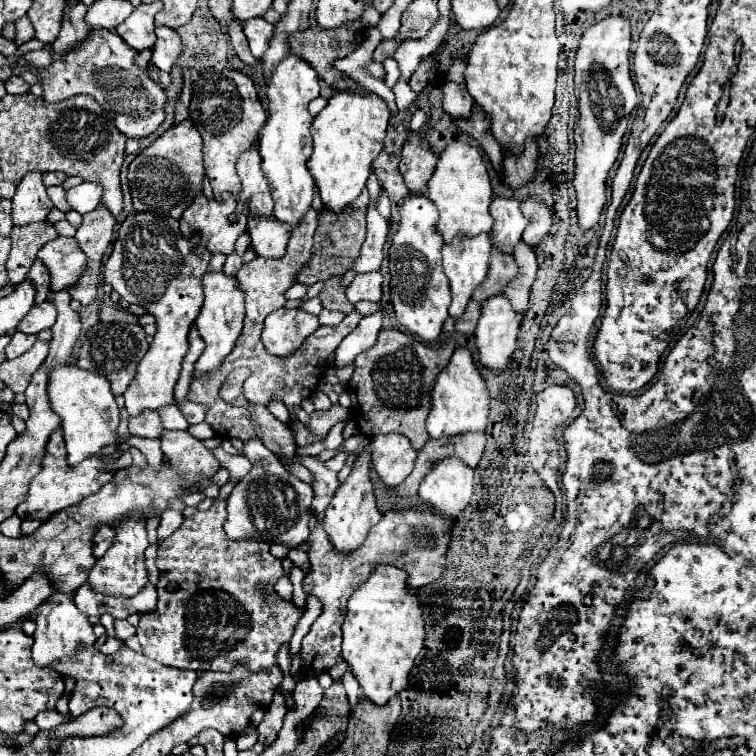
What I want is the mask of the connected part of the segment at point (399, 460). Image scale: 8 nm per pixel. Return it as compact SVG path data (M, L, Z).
M379 434L369 442L371 464L385 486L399 486L413 470L417 452L401 434Z

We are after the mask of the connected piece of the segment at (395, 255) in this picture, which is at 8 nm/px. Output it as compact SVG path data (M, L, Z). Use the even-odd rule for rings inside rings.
M411 194L399 208L399 228L393 234L389 248L389 272L391 272L391 304L399 324L423 342L437 342L443 322L449 318L447 308L451 304L449 280L441 264L443 240L435 232L437 208L425 194Z

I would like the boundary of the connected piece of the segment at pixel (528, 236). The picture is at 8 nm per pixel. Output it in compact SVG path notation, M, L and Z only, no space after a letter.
M527 198L525 202L521 202L521 210L523 216L529 220L529 226L523 232L523 242L531 248L539 246L541 240L547 236L553 220L551 220L551 212L547 210L547 206L535 198Z

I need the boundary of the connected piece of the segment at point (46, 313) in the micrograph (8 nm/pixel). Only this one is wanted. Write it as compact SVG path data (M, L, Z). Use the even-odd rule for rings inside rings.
M45 300L39 306L33 306L31 312L25 316L25 320L19 324L17 330L25 332L25 334L39 334L45 328L51 328L55 324L55 304L51 300Z

